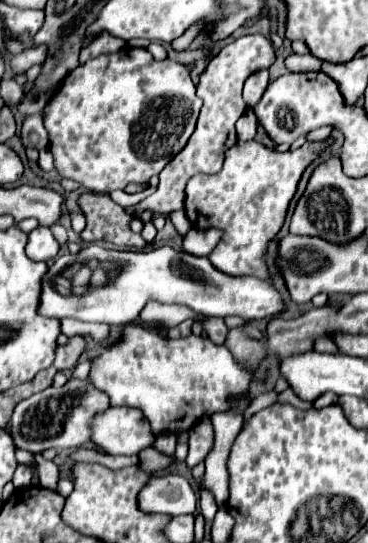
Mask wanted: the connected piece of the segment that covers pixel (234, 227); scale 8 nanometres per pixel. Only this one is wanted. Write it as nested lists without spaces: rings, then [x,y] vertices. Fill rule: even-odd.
[[[327,137],[323,141],[311,141],[285,153],[267,149],[257,141],[237,141],[227,151],[225,165],[217,175],[195,175],[187,183],[187,219],[199,231],[223,231],[221,241],[207,257],[213,267],[233,277],[251,275],[257,279],[269,279],[269,267],[265,263],[267,243],[281,231],[303,171],[313,159],[331,147],[333,141],[333,137]]]

